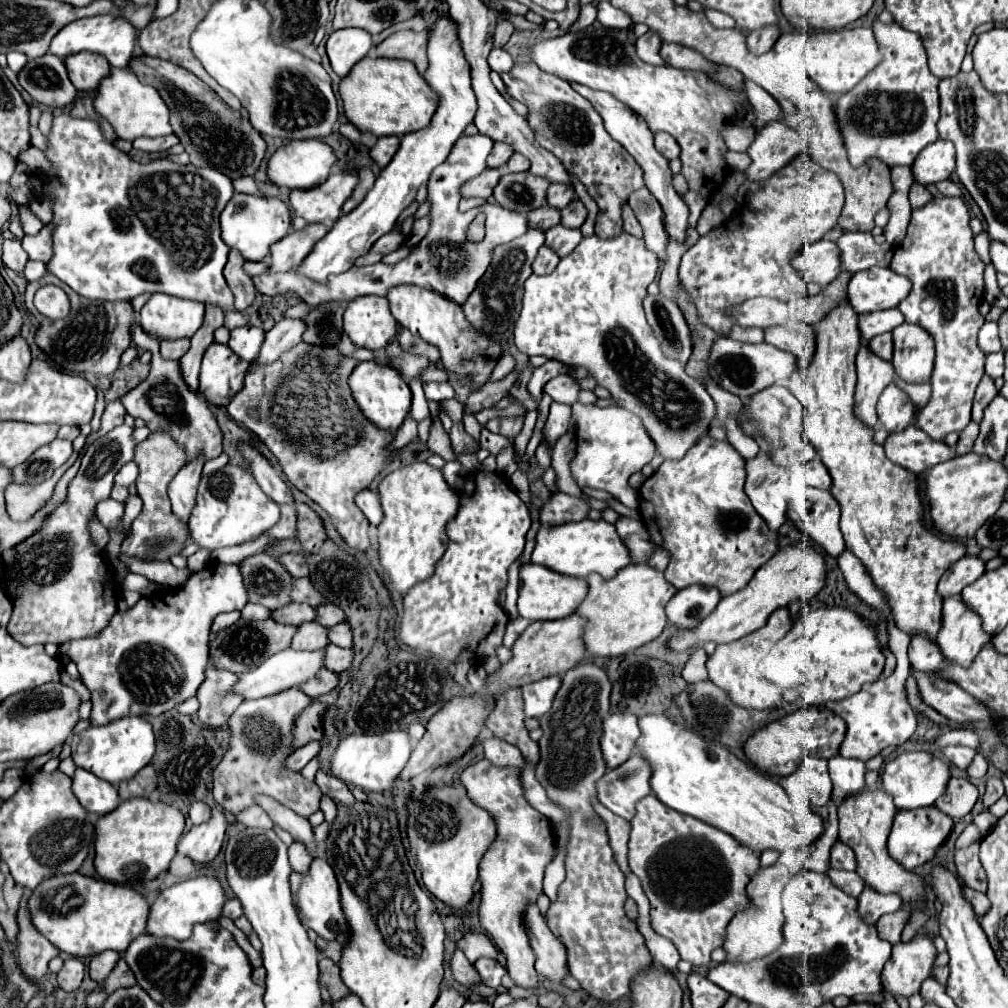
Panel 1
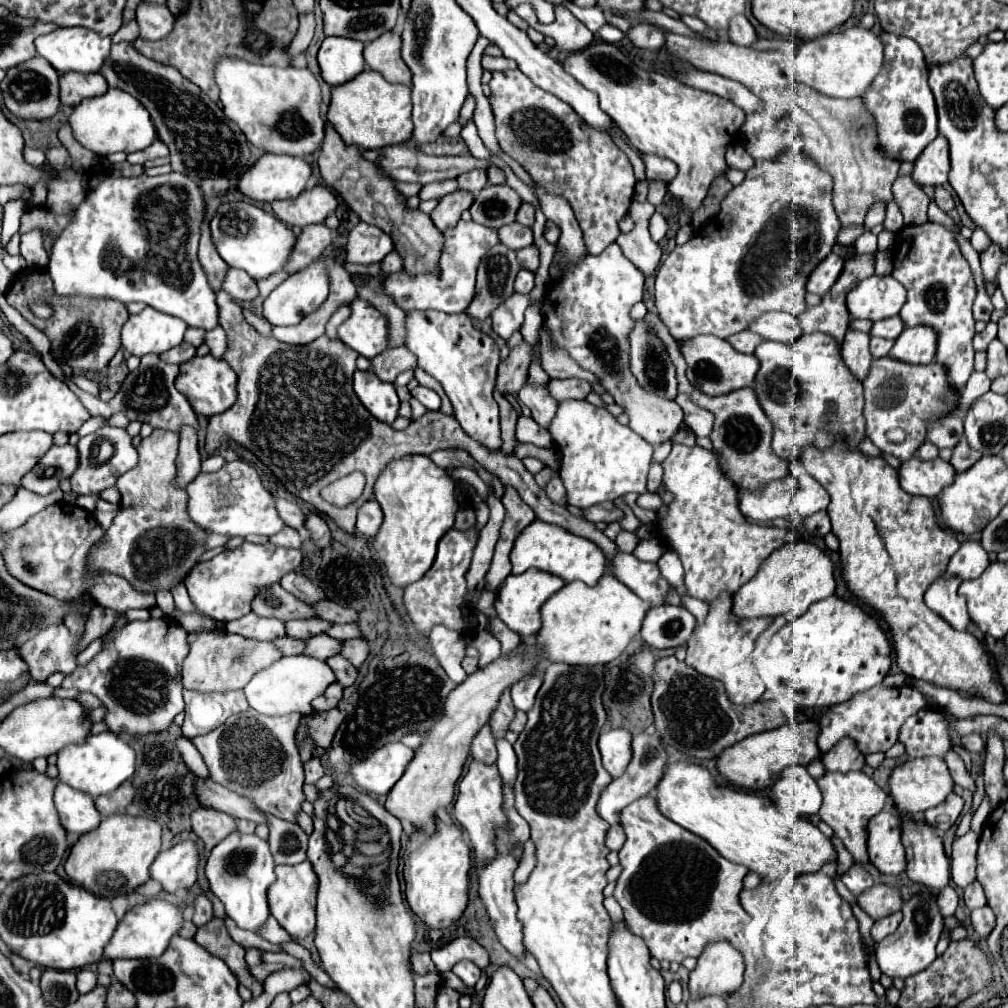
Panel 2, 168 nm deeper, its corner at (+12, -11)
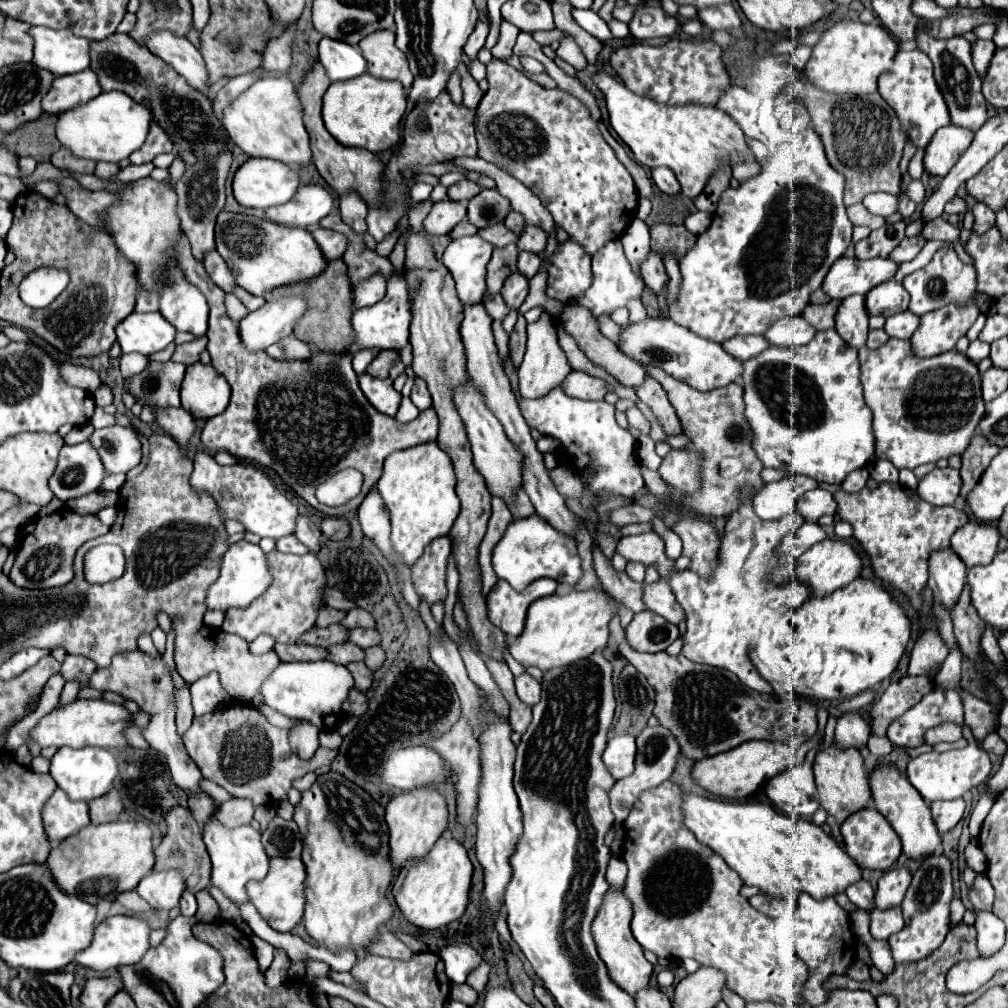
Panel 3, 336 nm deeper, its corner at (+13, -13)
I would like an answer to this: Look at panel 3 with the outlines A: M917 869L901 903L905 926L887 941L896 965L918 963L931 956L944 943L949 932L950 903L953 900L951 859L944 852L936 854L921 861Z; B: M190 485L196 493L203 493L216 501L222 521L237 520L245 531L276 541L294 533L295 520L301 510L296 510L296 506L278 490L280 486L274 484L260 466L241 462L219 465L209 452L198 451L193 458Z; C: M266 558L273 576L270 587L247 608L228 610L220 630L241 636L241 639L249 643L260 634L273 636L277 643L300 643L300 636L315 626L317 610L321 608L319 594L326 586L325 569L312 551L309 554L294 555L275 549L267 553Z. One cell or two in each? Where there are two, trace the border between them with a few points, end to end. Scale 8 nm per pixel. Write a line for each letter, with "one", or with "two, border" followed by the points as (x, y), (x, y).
A: one
B: one
C: one

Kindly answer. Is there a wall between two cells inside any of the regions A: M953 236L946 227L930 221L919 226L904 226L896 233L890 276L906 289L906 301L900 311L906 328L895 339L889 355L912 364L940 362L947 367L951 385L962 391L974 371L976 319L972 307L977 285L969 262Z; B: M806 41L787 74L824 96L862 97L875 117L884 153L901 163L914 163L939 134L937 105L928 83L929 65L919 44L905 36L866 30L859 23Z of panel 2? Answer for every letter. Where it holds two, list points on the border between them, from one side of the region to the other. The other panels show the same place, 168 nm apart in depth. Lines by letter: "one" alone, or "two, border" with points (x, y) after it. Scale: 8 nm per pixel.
A: two, border (906, 327), (923, 323), (936, 331), (935, 360)
B: two, border (879, 32), (883, 45), (882, 66), (862, 96)

